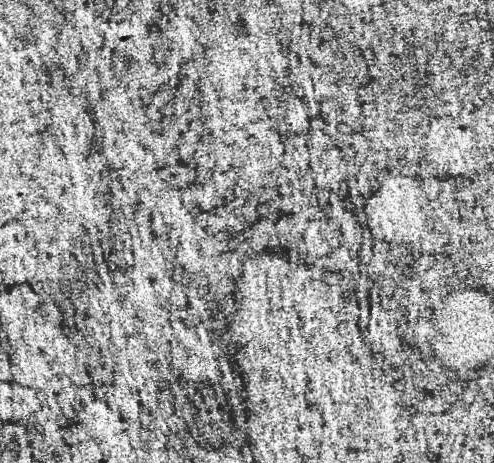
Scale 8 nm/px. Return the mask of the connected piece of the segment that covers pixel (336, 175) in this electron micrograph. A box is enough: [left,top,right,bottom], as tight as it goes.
[309,148,345,188]

